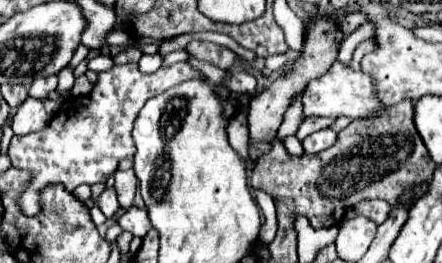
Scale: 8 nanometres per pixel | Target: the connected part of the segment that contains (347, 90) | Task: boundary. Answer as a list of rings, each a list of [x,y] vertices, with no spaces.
[[[375,38],[363,40],[355,48],[349,64],[343,64],[341,60],[335,60],[333,66],[329,68],[329,72],[325,72],[325,76],[319,76],[317,80],[311,80],[305,88],[305,92],[303,92],[303,114],[305,116],[329,116],[329,118],[347,116],[351,120],[379,116],[385,110],[385,106],[381,104],[381,100],[375,92],[373,78],[365,76],[365,72],[361,72],[361,66],[359,66],[363,54],[371,52],[371,48],[375,48],[375,46],[377,46]]]

